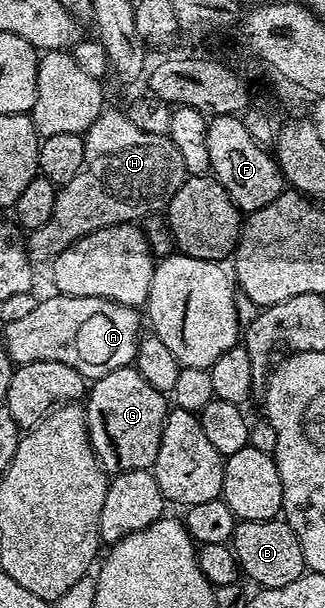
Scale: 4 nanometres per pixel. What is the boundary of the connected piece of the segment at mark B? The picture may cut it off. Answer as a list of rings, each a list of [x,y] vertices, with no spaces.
[[[281,517],[268,520],[239,521],[234,528],[234,534],[230,537],[229,545],[232,547],[239,571],[246,574],[255,582],[255,587],[271,590],[272,588],[284,588],[284,584],[292,584],[292,580],[300,580],[300,576],[307,573],[304,552],[300,548],[300,540],[296,540],[296,532]]]

